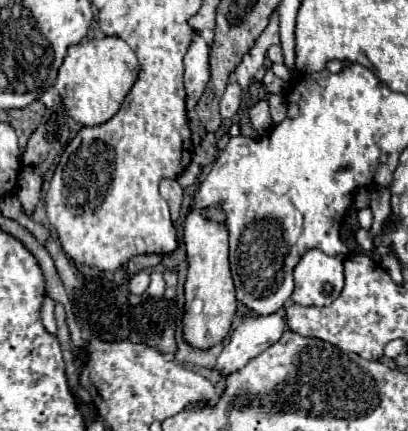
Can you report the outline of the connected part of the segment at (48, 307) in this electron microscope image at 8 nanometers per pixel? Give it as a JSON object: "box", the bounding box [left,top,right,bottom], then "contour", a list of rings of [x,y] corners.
{"box":[42,296,56,324],"contour":[[[46,296],[44,304],[42,304],[42,322],[44,324],[56,324],[56,320],[54,320],[54,306],[56,306],[56,302]]]}

